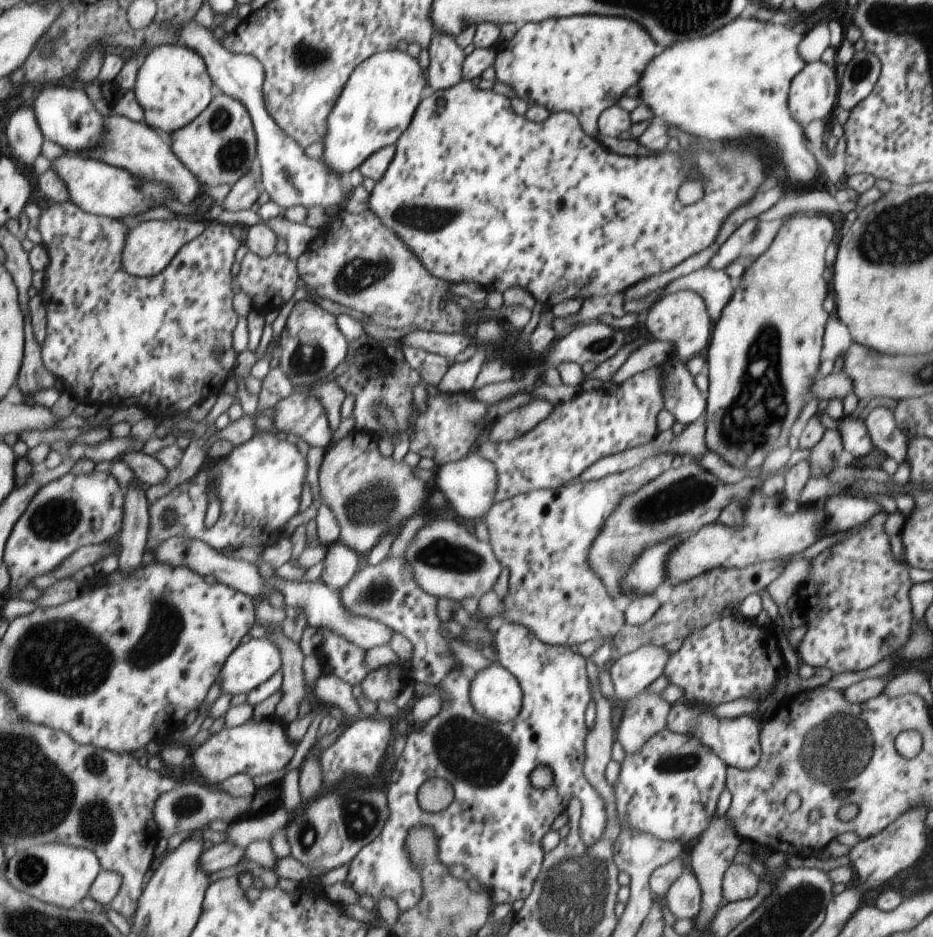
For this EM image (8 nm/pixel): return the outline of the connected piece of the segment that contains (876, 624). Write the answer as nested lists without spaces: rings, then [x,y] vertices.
[[[884,512],[876,514],[868,524],[864,522],[863,528],[859,533],[853,533],[846,537],[845,535],[840,537],[836,542],[828,549],[824,550],[822,554],[816,553],[816,558],[812,558],[812,568],[810,568],[810,574],[806,580],[802,580],[801,591],[797,591],[793,599],[792,608],[798,608],[804,615],[804,622],[802,625],[806,626],[806,632],[801,640],[798,648],[799,657],[802,661],[813,668],[828,668],[833,674],[841,674],[845,672],[857,672],[860,670],[866,670],[874,664],[878,664],[880,660],[884,660],[887,656],[893,656],[900,648],[904,648],[908,642],[910,642],[910,634],[912,634],[912,620],[914,618],[914,610],[911,608],[911,591],[910,576],[908,576],[908,566],[906,564],[900,564],[896,562],[896,558],[892,556],[890,552],[890,542],[888,542],[888,534],[884,534],[882,526],[884,526]]]

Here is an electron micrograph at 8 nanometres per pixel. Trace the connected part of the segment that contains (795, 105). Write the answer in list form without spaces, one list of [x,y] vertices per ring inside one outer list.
[[[820,61],[807,64],[795,76],[791,88],[791,113],[802,125],[826,118],[838,96],[838,82],[834,70]]]

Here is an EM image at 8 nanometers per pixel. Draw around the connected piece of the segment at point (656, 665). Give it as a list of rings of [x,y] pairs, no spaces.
[[[646,644],[616,659],[609,670],[615,699],[626,702],[628,698],[646,690],[656,678],[664,674],[668,658],[670,654],[664,646]]]

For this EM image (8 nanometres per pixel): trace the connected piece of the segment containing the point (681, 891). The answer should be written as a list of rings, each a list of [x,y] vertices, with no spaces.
[[[688,866],[670,886],[665,896],[667,907],[676,918],[694,921],[694,918],[699,914],[701,889],[696,876],[688,870]]]

